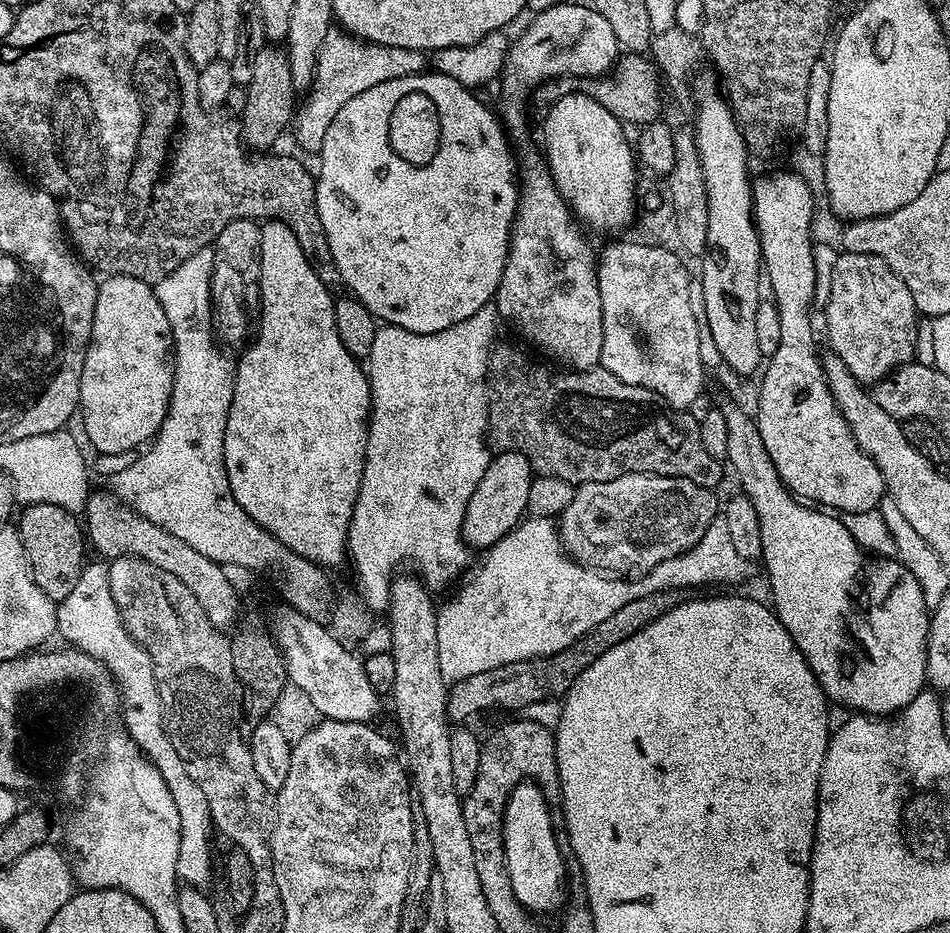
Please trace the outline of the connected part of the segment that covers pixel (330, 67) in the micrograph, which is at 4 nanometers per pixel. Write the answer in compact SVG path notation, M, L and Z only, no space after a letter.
M344 30L328 32L316 63L316 76L307 93L308 105L299 109L294 120L297 142L306 151L319 153L330 122L334 122L338 110L342 110L350 98L358 98L362 90L370 90L370 86L378 86L378 82L394 82L394 78L421 75L425 68L425 53L418 50L369 44Z

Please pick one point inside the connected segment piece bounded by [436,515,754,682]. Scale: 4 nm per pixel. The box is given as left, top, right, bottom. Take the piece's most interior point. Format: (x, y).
(529, 598)

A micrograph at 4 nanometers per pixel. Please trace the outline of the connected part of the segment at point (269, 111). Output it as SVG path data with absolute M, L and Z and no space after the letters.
M280 46L256 49L256 54L252 57L252 77L246 87L248 97L242 113L242 140L249 149L264 154L275 149L272 147L283 134L284 127L293 123L294 109L297 107L298 90L294 86L294 78L290 78L287 51Z

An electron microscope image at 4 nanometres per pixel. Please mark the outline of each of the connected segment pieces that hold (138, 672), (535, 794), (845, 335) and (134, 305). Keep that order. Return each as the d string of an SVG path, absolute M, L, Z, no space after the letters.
M89 563L84 567L78 578L78 586L74 586L74 590L70 590L70 594L66 594L66 598L62 598L56 604L56 631L59 639L64 639L61 641L104 663L116 681L123 704L123 731L144 751L144 757L158 770L158 774L162 774L162 782L166 782L166 790L170 790L170 798L174 798L174 806L178 806L180 841L178 842L178 864L176 866L177 881L183 882L187 887L200 890L205 887L203 884L208 884L212 880L212 852L208 849L208 827L213 827L214 821L208 809L206 794L202 794L198 782L194 782L194 778L190 778L190 774L186 774L186 766L182 766L182 758L178 758L178 750L174 750L174 746L166 734L164 715L162 714L162 698L158 694L152 659L148 651L128 633L118 614L118 606L114 606L114 594L110 594L108 564L96 563L100 564Z
M525 782L517 784L512 793L508 795L508 801L504 807L504 865L510 878L510 886L514 890L514 898L523 908L527 908L533 914L539 912L552 912L563 909L566 903L566 861L558 850L556 841L557 825L552 824L553 809L548 807L548 799L544 797L544 791L538 785Z
M853 252L837 255L834 274L830 278L830 298L828 305L822 310L822 316L825 326L828 327L827 347L835 352L838 358L842 358L842 362L846 362L850 374L854 374L854 378L861 384L875 385L877 380L892 375L902 365L913 363L918 323L914 298L902 278L898 278L898 274L894 274L894 270L890 270L890 266L882 262L882 258Z
M108 276L101 279L96 290L92 341L88 344L88 353L82 366L78 416L79 419L84 419L84 432L88 435L89 442L102 455L120 456L123 452L132 451L135 453L160 431L168 413L173 367L174 349L170 321L166 318L166 310L162 310L158 302L153 285L129 276Z

